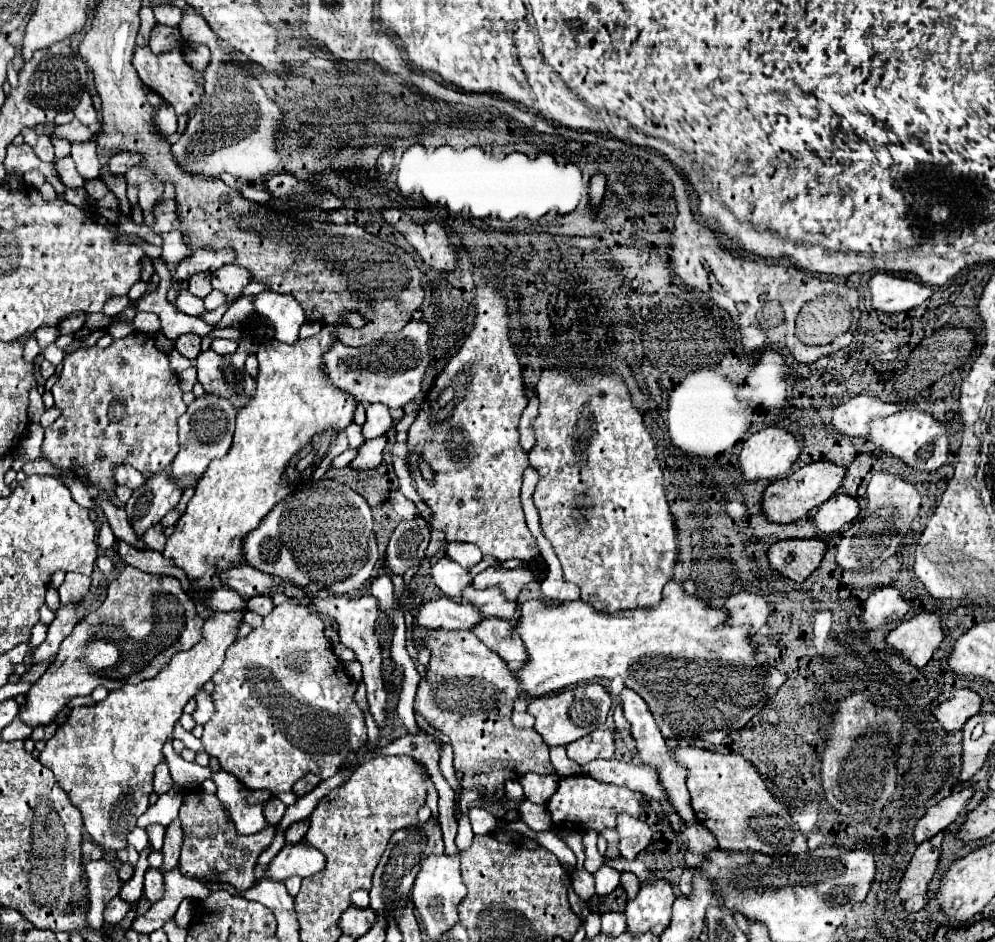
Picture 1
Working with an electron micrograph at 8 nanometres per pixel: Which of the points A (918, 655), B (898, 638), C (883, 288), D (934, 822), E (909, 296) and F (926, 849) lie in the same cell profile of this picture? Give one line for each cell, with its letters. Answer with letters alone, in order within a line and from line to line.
A B
C E
D
F

